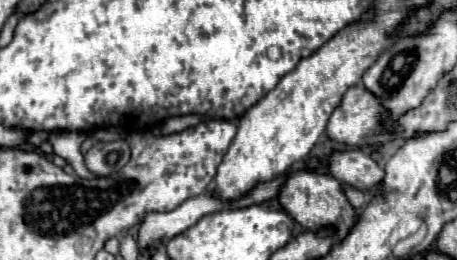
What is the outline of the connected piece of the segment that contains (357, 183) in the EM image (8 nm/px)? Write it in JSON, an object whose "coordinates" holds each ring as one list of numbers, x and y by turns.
{"coordinates":[[358,148,334,150,328,158,328,170,336,180,350,184,358,190,378,186,384,176,384,170,380,168,380,164,376,164,368,154,364,154]]}

